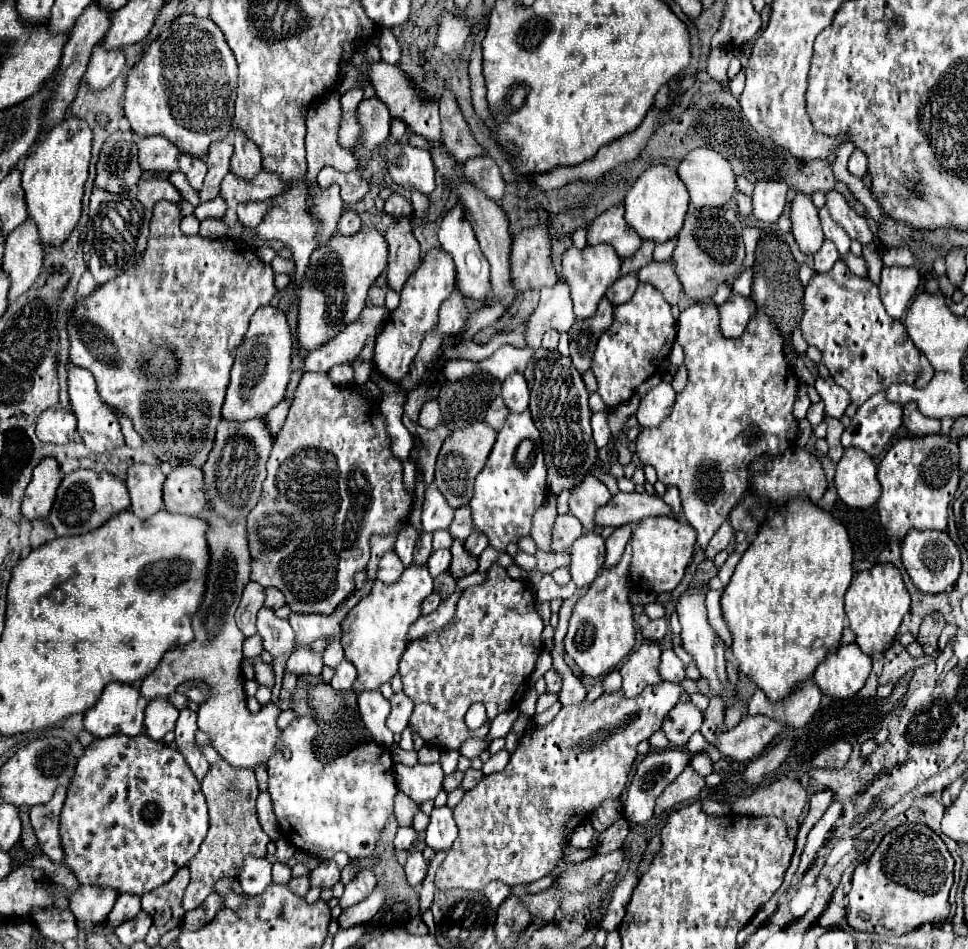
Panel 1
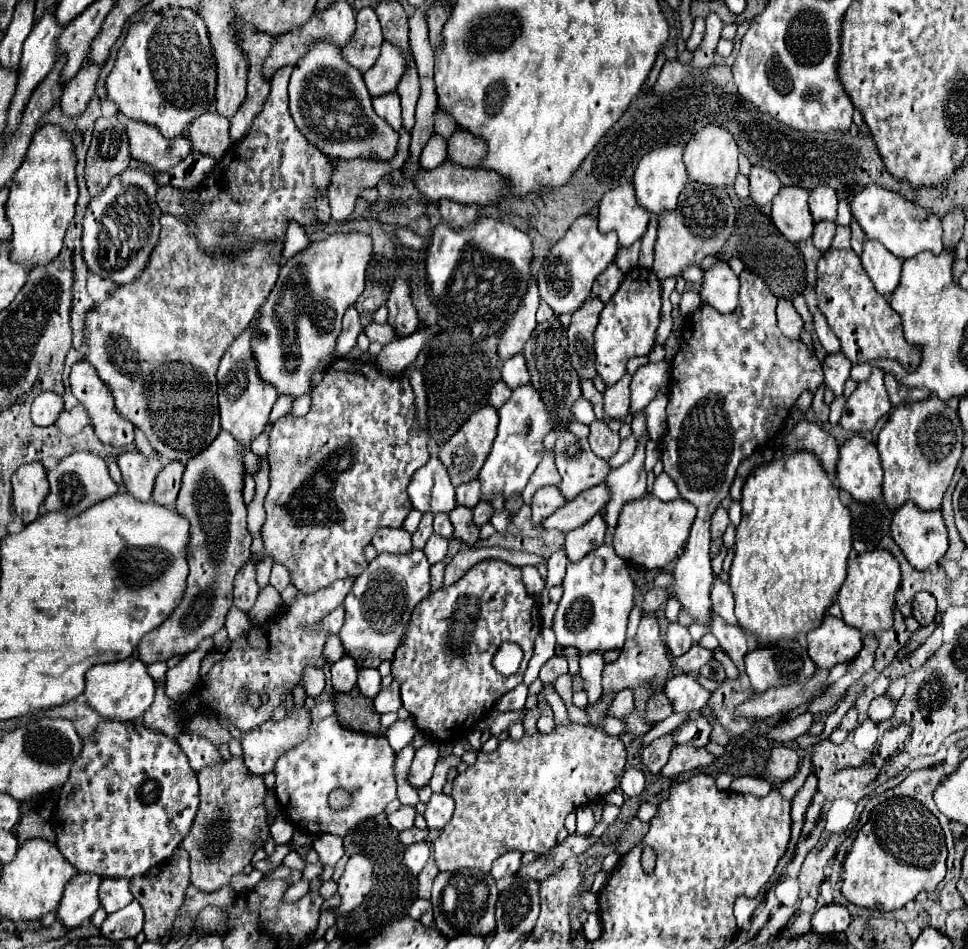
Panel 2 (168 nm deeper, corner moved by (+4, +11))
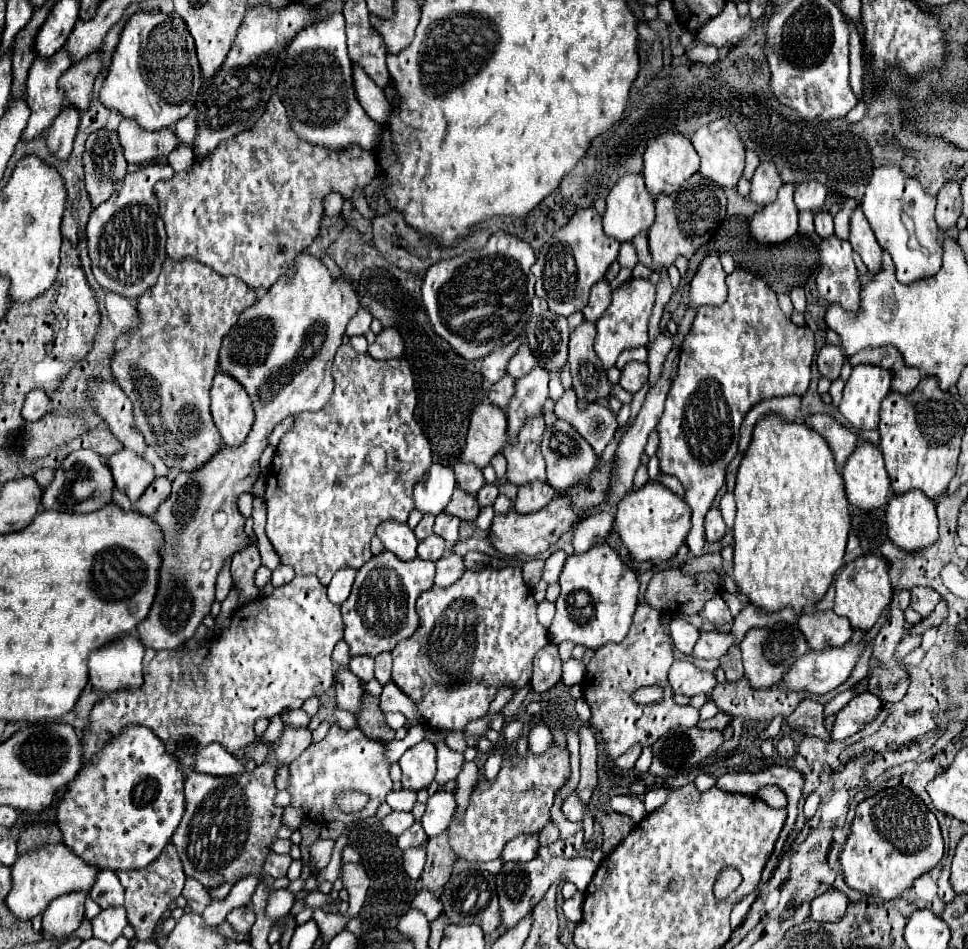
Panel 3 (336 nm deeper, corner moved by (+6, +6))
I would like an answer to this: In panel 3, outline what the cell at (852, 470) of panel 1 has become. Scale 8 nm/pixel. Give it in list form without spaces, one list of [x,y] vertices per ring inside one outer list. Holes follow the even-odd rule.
[[[858,442],[842,470],[842,478],[848,502],[860,510],[878,508],[890,496],[882,452],[870,442]]]

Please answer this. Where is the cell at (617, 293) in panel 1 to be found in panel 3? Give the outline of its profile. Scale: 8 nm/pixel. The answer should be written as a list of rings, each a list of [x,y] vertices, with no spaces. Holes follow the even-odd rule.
[[[600,280],[592,286],[592,292],[590,292],[590,302],[588,306],[582,310],[584,312],[584,318],[588,322],[596,322],[604,310],[610,306],[610,296],[612,296],[612,286],[610,282],[606,280]]]

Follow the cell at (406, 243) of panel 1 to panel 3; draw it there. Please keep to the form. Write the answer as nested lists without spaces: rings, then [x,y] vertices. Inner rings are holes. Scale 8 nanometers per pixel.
[[[394,326],[384,328],[376,336],[376,342],[368,348],[368,354],[376,360],[400,360],[404,356],[404,340],[400,330]]]

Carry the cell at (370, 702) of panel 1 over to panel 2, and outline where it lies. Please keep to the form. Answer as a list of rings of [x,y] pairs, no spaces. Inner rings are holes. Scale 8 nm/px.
[[[360,669],[358,671],[358,689],[366,697],[376,697],[380,691],[380,673],[378,669]]]

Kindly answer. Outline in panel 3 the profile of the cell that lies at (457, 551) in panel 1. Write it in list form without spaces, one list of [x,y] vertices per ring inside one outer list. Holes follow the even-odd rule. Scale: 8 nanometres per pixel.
[[[454,490],[454,496],[452,496],[450,504],[446,506],[446,512],[458,516],[462,522],[476,522],[478,514],[480,514],[476,498],[464,494],[462,490]]]

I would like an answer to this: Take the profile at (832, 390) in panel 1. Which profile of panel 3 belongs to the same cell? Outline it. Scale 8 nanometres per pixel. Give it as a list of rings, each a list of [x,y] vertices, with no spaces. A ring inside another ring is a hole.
[[[826,344],[826,346],[820,350],[816,364],[818,364],[820,374],[822,374],[824,378],[828,378],[828,380],[834,382],[834,380],[840,378],[840,370],[842,370],[842,364],[844,364],[844,354],[842,354],[842,350],[840,350],[838,346]]]

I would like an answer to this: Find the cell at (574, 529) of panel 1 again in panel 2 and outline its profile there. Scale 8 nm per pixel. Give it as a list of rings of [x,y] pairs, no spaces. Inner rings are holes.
[[[540,487],[532,497],[532,523],[534,523],[534,527],[540,527],[540,521],[544,521],[548,515],[552,515],[564,503],[566,503],[566,499],[558,491],[558,487]]]

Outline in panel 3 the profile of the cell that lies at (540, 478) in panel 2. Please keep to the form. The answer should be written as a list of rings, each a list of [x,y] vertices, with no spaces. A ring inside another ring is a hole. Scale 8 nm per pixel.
[[[534,418],[534,422],[530,422],[526,430],[522,430],[520,444],[504,454],[508,460],[508,480],[512,484],[524,486],[534,480],[546,480],[546,462],[540,452],[544,430],[544,420]]]

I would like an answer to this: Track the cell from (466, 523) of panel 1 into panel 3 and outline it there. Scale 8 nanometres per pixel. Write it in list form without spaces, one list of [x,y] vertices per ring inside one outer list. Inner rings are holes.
[[[458,462],[454,466],[454,474],[456,474],[456,484],[460,490],[464,490],[466,494],[470,496],[476,496],[478,490],[486,484],[484,478],[482,478],[482,470],[478,470],[476,466],[470,466],[470,464],[464,464],[464,462]]]

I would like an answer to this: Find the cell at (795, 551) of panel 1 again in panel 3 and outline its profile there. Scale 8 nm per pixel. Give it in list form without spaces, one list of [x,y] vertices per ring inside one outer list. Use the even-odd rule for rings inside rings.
[[[778,416],[762,418],[754,428],[754,438],[746,450],[736,476],[736,522],[734,522],[734,582],[748,604],[766,614],[792,608],[802,614],[820,602],[834,576],[844,566],[846,540],[850,530],[848,500],[842,476],[834,466],[830,448],[804,422],[784,422]]]

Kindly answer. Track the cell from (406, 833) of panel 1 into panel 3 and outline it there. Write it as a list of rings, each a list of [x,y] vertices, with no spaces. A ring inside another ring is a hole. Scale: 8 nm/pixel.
[[[392,812],[388,814],[384,820],[382,820],[382,826],[394,834],[394,836],[400,836],[404,830],[408,830],[410,826],[414,824],[414,818],[410,812]]]

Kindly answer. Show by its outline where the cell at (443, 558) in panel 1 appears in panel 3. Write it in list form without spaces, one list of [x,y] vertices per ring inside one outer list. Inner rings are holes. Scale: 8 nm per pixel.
[[[436,534],[428,536],[426,540],[422,540],[422,542],[418,544],[418,558],[436,562],[436,560],[440,560],[444,554],[446,554],[446,542],[442,542],[442,538],[438,538]]]

